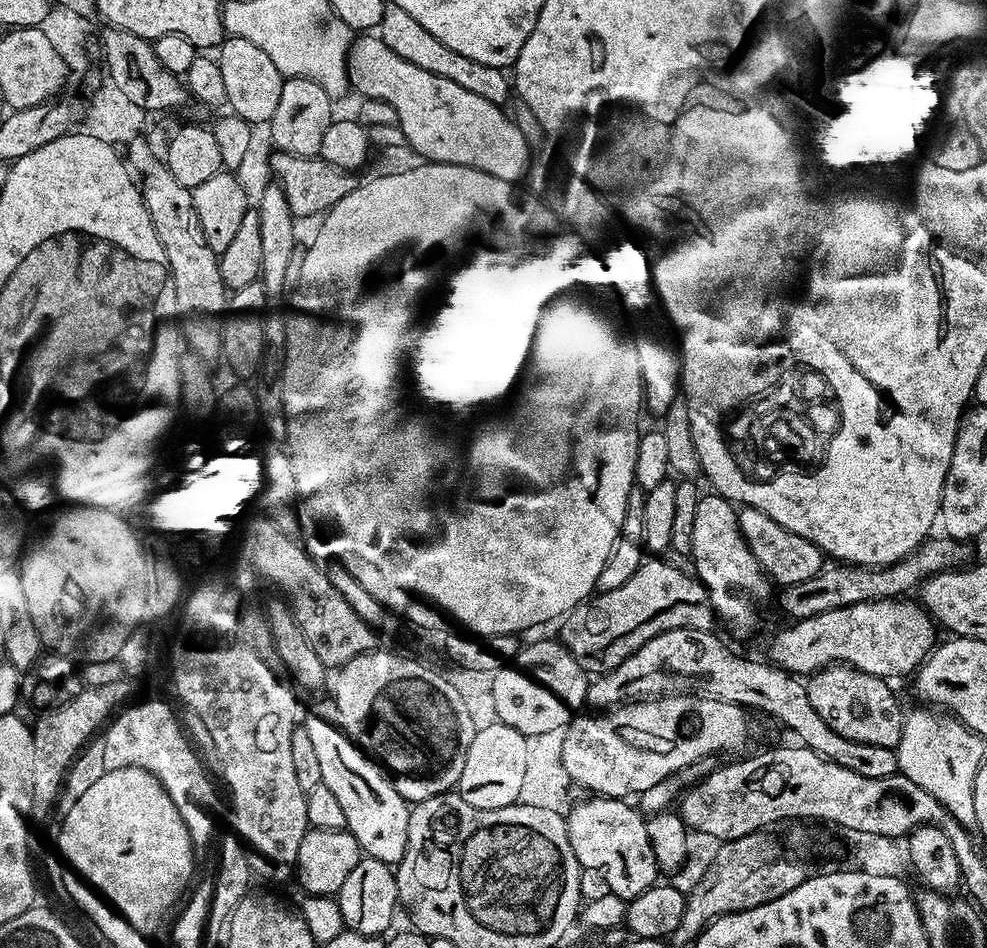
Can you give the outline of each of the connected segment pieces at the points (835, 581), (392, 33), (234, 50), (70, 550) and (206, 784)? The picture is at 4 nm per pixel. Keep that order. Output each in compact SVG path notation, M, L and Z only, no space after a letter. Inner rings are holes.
M929 538L919 544L906 558L896 564L879 568L866 568L851 564L837 563L836 568L825 566L814 578L806 578L806 582L787 585L780 596L780 608L789 617L789 621L805 620L811 616L822 614L826 610L838 610L842 606L854 606L871 600L890 600L903 597L912 588L919 589L920 585L930 576L939 572L947 572L963 565L968 556L967 543L947 538Z
M395 2L385 3L384 13L378 25L378 35L398 58L406 62L414 62L414 66L419 66L421 70L430 70L430 74L438 74L442 78L450 78L462 86L462 90L470 90L470 94L479 94L481 98L486 98L486 102L494 102L501 106L509 103L513 95L514 88L510 83L510 76L505 69L486 66L482 62L474 62L474 58L466 58L466 54L458 54L458 50L450 50L446 42L438 42L426 26L422 26L402 10Z
M228 36L219 45L218 59L222 79L226 85L227 107L253 126L267 125L278 106L282 86L286 79L278 70L278 66L274 66L274 62L270 62L270 58L266 55L266 50L262 50L262 46L254 46L254 42L237 36Z
M91 506L69 508L69 512L58 513L48 529L27 545L18 565L22 594L26 597L26 620L40 635L39 643L53 653L80 662L116 660L126 638L145 619L148 560L135 530L120 517L123 515L119 511Z
M148 700L145 704L127 708L125 707L102 732L106 742L103 756L106 772L141 768L154 774L154 778L158 778L160 785L170 794L186 830L192 836L193 849L206 847L212 840L211 812L212 803L216 800L216 788L212 785L207 770L200 765L191 742L184 737L171 706L160 700Z

